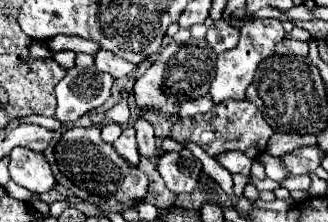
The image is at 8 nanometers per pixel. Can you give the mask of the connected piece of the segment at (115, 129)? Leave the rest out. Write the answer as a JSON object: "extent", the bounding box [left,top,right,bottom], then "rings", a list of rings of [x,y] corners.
{"extent":[101,124,123,142],"rings":[[[105,124],[101,128],[101,136],[105,142],[115,142],[121,136],[121,132],[123,132],[123,128],[119,124]]]}

